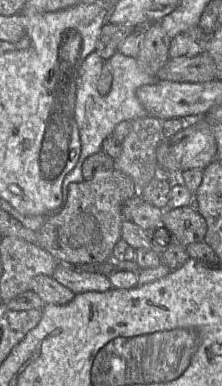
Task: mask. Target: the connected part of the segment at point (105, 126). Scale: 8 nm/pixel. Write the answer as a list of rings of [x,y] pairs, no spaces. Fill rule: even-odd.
[[[94,51],[85,58],[79,70],[75,119],[79,129],[81,153],[74,169],[64,178],[62,184],[62,203],[52,214],[61,212],[65,207],[69,185],[84,180],[82,166],[85,159],[102,150],[102,142],[113,133],[115,127],[124,120],[132,121],[148,116],[147,111],[136,97],[136,90],[143,85],[154,84],[159,79],[148,75],[138,64],[135,57],[125,56],[117,51],[106,61],[112,74],[111,90],[107,95],[101,95],[97,89],[97,81],[101,75],[104,62],[104,59]]]

